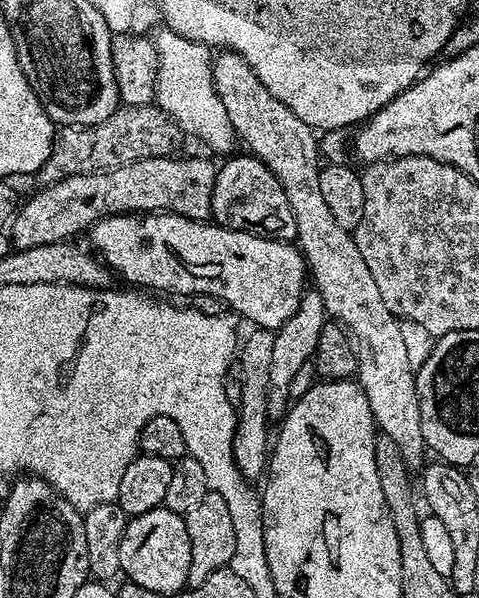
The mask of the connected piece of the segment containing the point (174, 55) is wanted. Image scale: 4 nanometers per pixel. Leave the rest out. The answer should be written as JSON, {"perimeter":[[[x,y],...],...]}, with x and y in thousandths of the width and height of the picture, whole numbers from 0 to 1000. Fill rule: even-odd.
{"perimeter":[[[332,47],[319,57],[319,69],[332,95],[332,125],[324,142],[324,171],[332,182],[349,189],[349,196],[376,219],[392,217],[395,222],[409,224],[443,251],[443,259],[480,259],[489,253],[482,249],[491,237],[495,244],[495,226],[470,187],[470,174],[461,174],[453,161],[441,119],[443,85],[424,72],[370,60],[347,47]]]}

